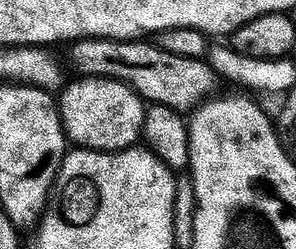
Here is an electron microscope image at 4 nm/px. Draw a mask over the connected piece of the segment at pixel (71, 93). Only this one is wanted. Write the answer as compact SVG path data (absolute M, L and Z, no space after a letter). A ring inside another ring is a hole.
M85 77L58 97L60 117L64 122L67 140L81 149L94 149L98 153L122 153L126 151L128 119L146 119L146 105L129 85L111 81L105 77Z

